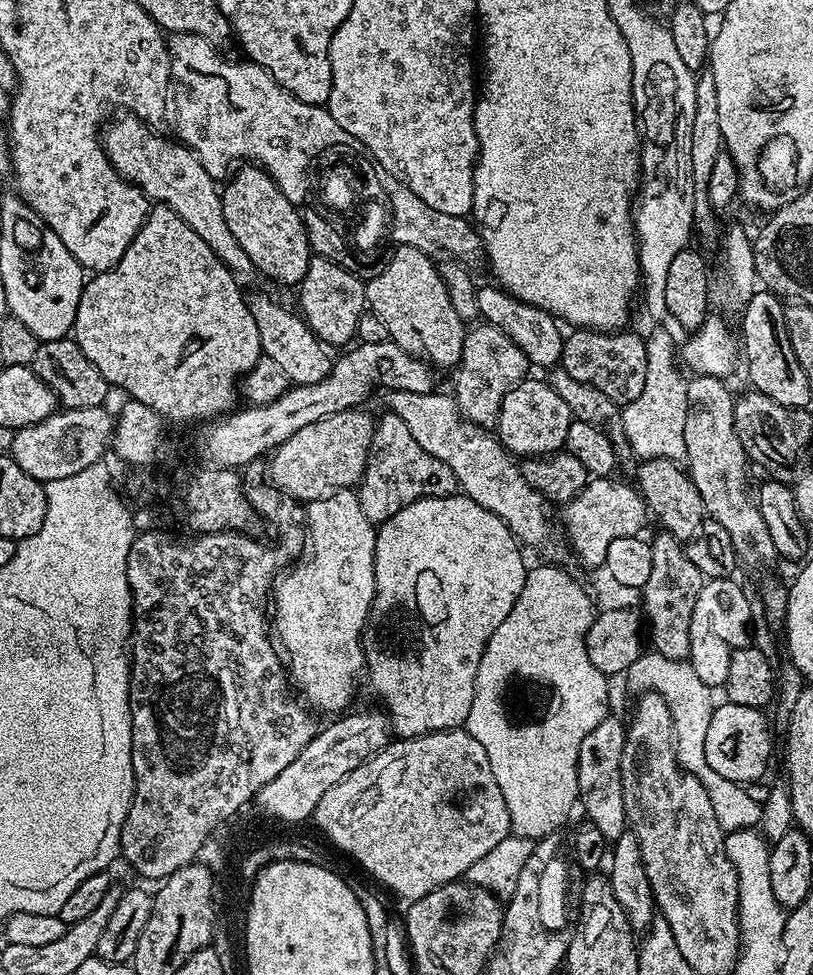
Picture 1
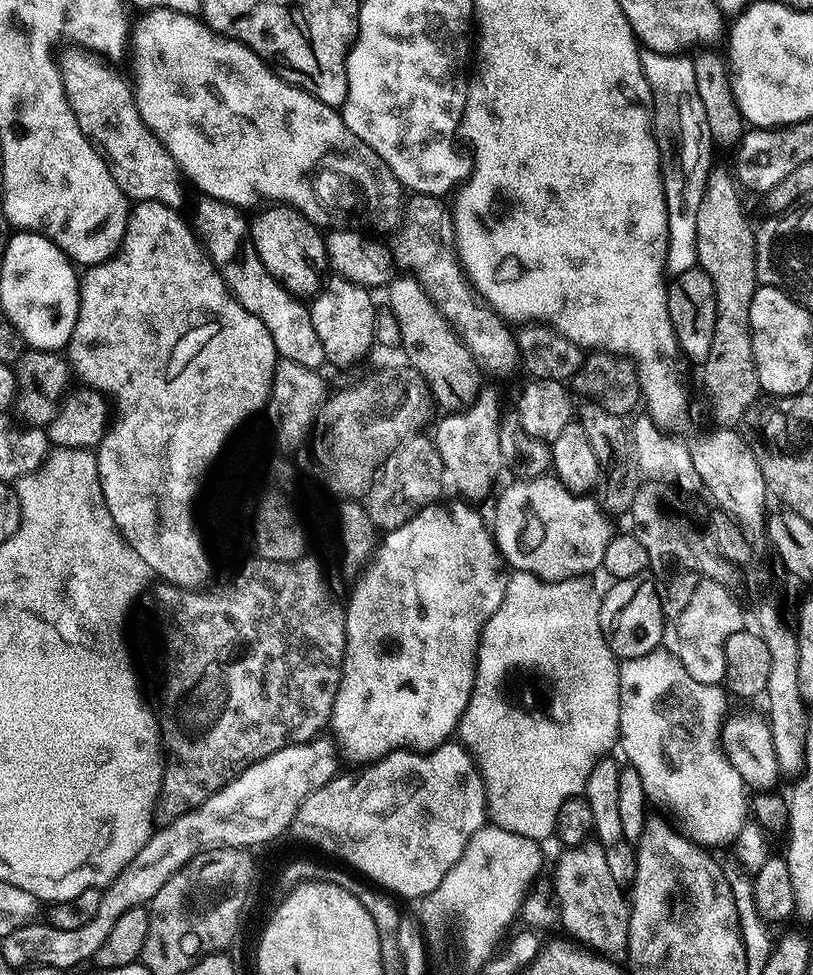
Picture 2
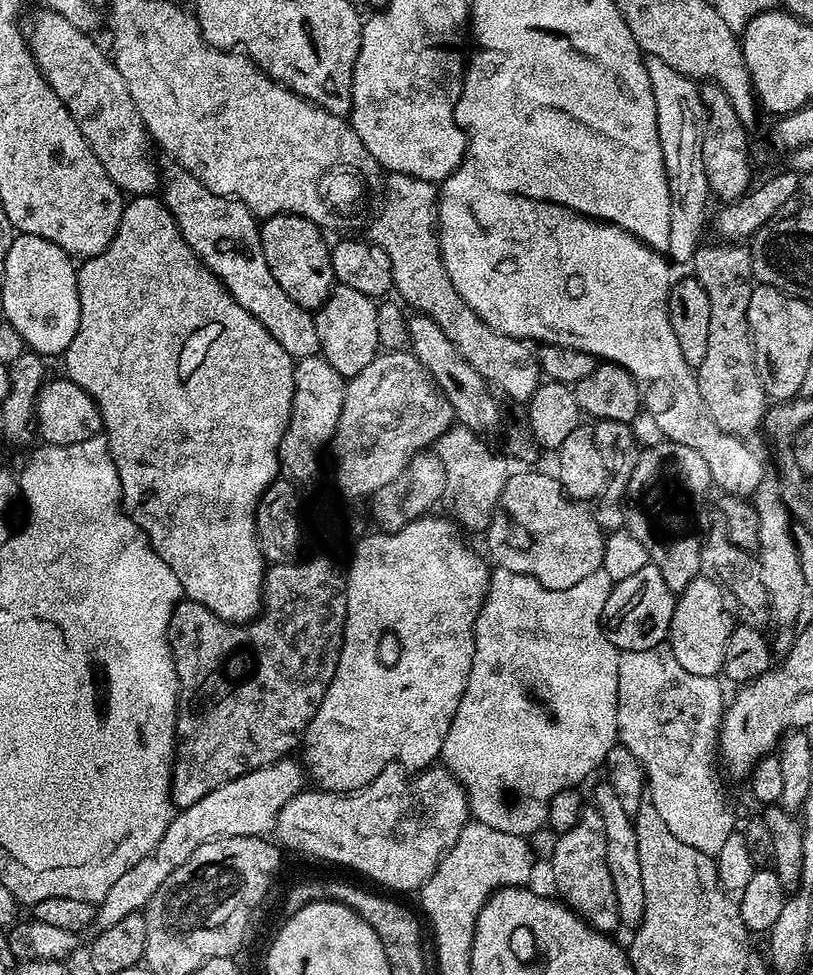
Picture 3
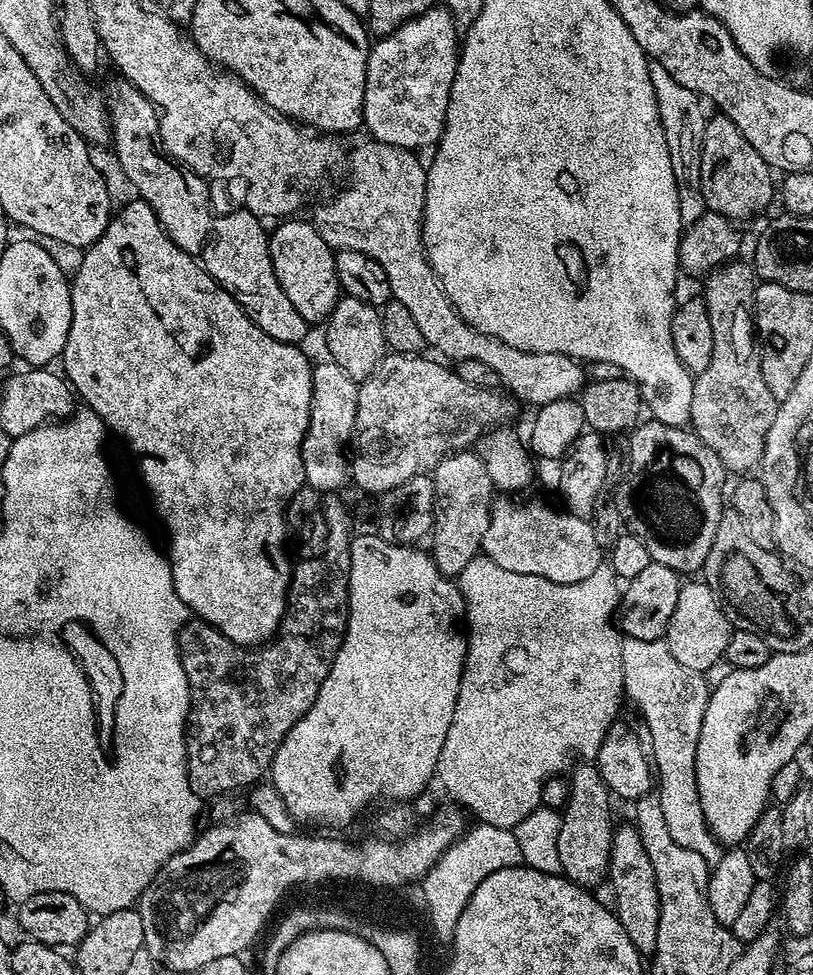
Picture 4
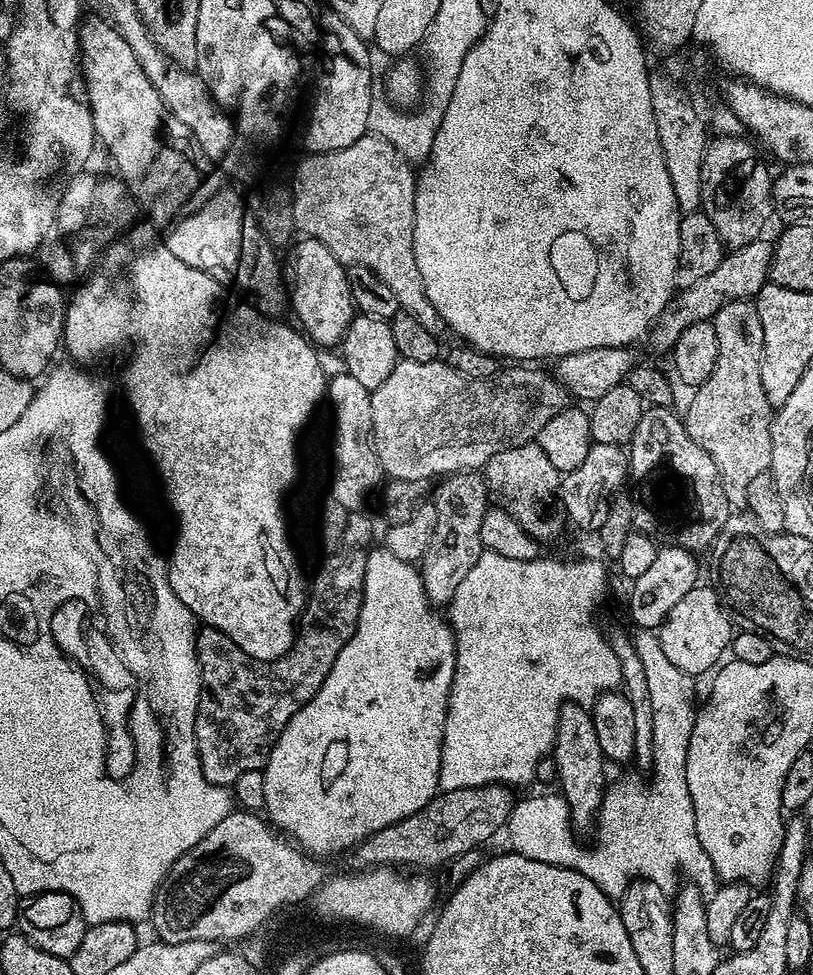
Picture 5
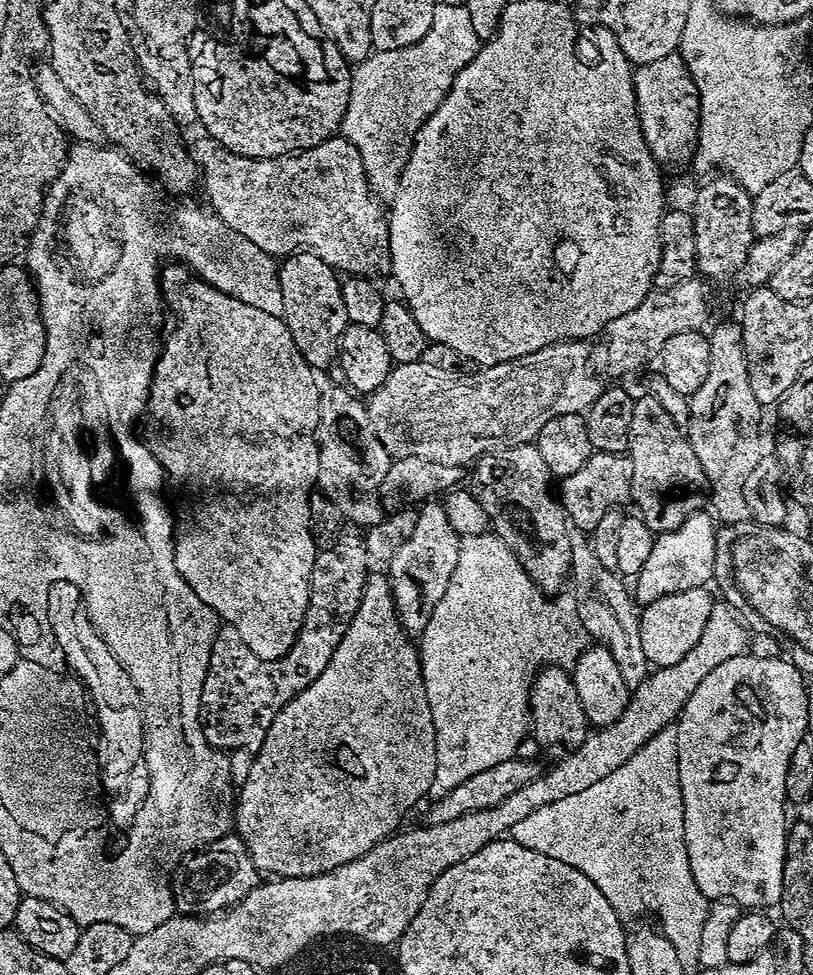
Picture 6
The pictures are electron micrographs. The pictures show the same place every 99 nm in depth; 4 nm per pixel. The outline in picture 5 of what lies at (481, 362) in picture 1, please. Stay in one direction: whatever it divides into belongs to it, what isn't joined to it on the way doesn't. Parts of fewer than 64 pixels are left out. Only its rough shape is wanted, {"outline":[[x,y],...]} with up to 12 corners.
{"outline":[[476,470],[437,484],[422,561],[428,599],[454,598],[482,551],[490,493]]}

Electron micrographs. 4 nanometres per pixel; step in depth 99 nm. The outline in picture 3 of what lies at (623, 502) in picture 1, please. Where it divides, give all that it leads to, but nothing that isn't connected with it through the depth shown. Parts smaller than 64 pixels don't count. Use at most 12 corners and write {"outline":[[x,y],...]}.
{"outline":[[513,471],[486,533],[550,590],[601,571],[605,533],[555,475]]}

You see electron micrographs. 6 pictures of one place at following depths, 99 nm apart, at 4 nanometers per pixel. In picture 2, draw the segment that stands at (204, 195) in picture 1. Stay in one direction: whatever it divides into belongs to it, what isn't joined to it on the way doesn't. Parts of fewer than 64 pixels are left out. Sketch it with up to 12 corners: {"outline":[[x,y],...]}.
{"outline":[[58,56],[82,134],[129,201],[183,209],[185,181],[131,83]]}

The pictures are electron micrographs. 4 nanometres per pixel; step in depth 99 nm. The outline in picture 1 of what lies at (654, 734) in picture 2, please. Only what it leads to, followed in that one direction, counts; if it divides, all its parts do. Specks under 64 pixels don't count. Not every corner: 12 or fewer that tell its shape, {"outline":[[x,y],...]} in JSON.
{"outline":[[645,651],[626,673],[670,710],[676,761],[698,777],[725,833],[760,804],[706,762],[713,693],[687,660]]}

